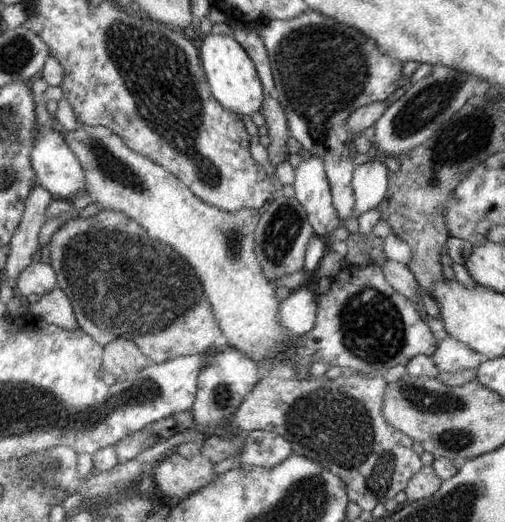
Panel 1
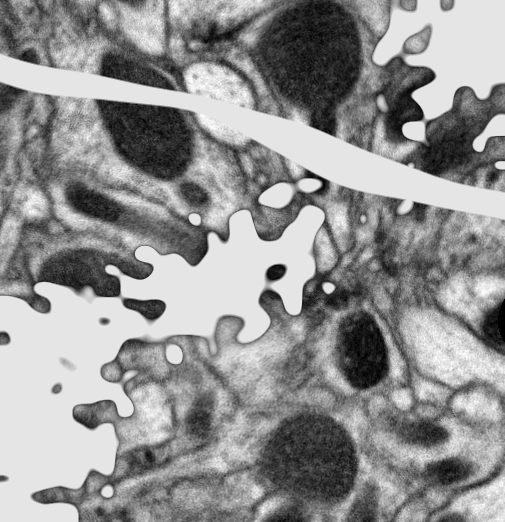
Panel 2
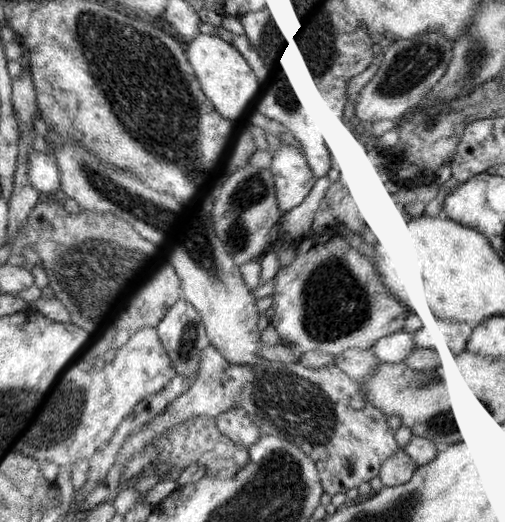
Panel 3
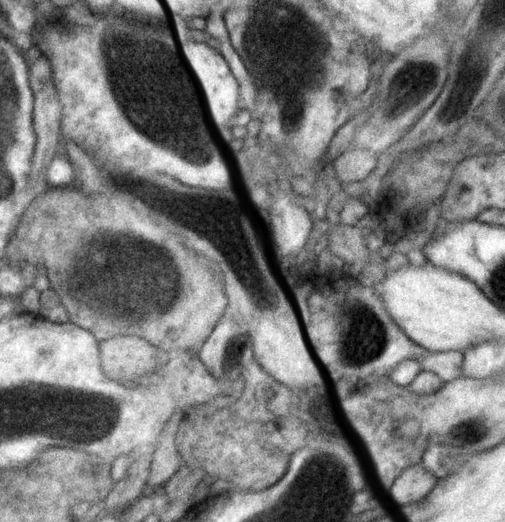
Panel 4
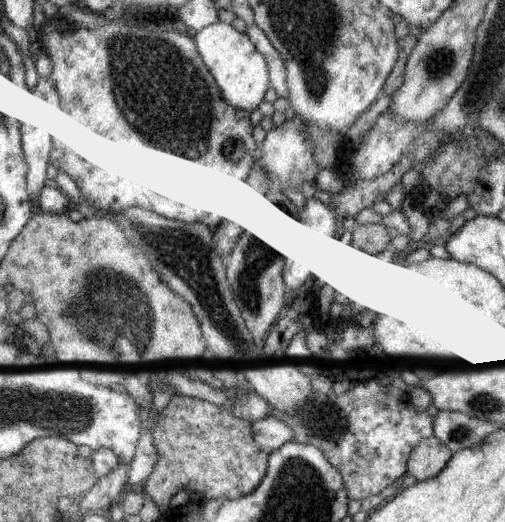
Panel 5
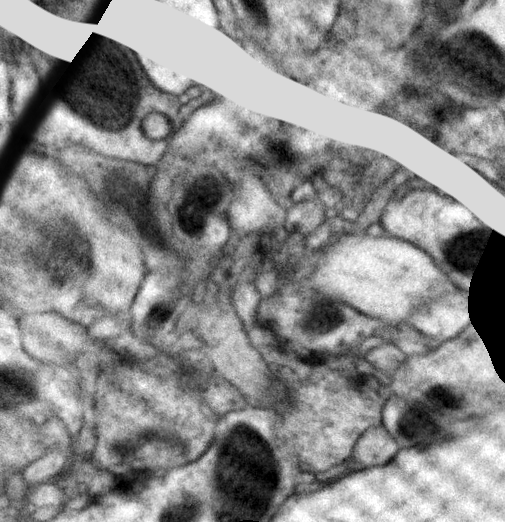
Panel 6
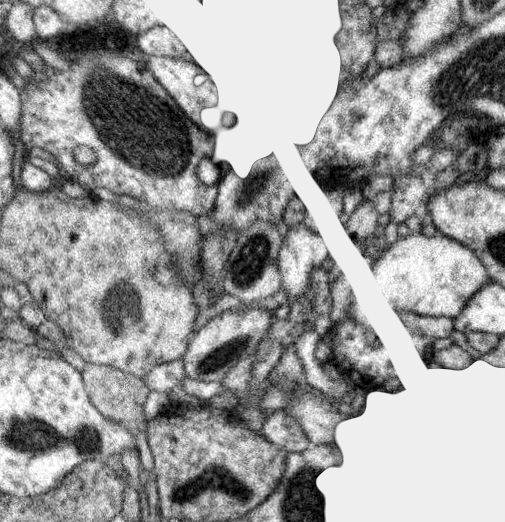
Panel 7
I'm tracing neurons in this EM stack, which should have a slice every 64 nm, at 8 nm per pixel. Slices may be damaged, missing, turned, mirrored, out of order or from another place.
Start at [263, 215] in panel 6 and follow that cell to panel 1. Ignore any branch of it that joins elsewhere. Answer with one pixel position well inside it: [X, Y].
[313, 187]

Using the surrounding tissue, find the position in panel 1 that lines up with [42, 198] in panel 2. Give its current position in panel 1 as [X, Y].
[71, 163]

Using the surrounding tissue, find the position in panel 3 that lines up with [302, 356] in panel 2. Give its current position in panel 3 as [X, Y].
[255, 313]

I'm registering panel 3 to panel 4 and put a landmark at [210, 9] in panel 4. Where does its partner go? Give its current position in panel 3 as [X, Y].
[225, 5]

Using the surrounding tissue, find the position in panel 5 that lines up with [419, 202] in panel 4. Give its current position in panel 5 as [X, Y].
[441, 200]

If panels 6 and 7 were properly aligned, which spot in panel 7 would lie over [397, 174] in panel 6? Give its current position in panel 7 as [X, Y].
[447, 171]

